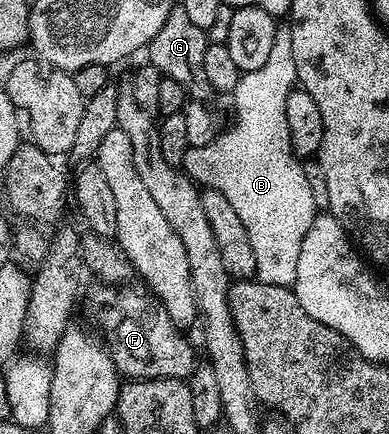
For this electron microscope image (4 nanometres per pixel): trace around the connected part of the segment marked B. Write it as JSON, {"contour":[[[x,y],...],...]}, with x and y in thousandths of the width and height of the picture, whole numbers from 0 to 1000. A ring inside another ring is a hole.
{"contour":[[[725,58],[710,76],[699,122],[689,122],[689,141],[679,141],[668,159],[648,159],[612,175],[612,194],[596,212],[602,247],[612,253],[612,276],[584,302],[578,295],[553,311],[535,336],[491,339],[465,382],[465,392],[491,408],[504,408],[512,424],[530,422],[519,426],[571,440],[576,454],[586,454],[596,482],[607,482],[617,509],[627,509],[627,528],[638,528],[638,555],[648,555],[648,583],[658,583],[653,631],[661,650],[743,664],[753,664],[761,647],[761,601],[771,601],[771,565],[781,555],[781,537],[792,537],[812,493],[784,389],[761,364],[756,346],[746,341],[735,235],[763,191],[766,171],[761,141],[751,131],[746,65]]]}

